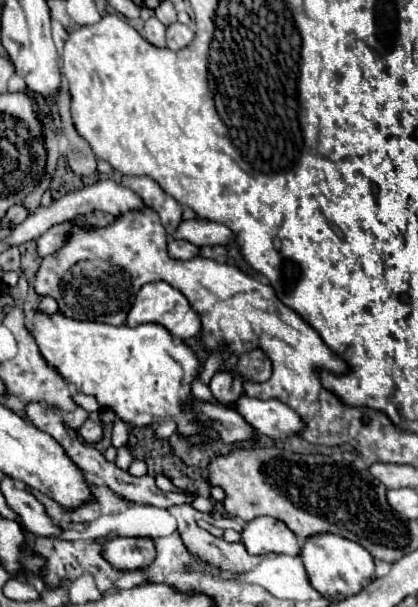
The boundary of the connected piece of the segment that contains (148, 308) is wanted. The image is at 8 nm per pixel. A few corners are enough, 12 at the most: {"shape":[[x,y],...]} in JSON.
{"shape":[[167,282],[141,286],[127,324],[165,326],[181,340],[201,330],[187,298]]}

